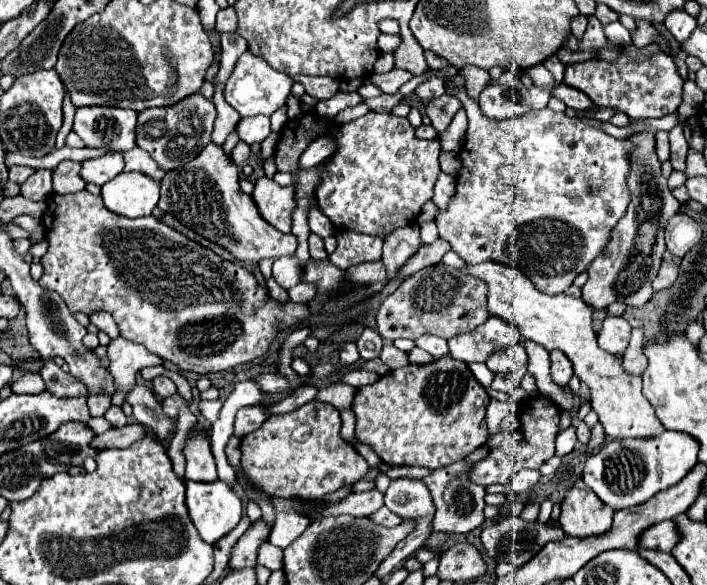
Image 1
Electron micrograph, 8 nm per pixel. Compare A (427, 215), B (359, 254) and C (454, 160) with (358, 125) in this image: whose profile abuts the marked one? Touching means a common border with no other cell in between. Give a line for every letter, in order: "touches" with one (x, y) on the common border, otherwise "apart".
A: touches (420, 210)
B: touches (360, 232)
C: touches (439, 162)

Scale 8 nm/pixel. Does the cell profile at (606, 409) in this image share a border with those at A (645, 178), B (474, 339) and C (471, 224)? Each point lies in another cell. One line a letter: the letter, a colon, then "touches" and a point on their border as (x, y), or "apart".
A: touches (586, 303)
B: touches (509, 323)
C: touches (519, 271)

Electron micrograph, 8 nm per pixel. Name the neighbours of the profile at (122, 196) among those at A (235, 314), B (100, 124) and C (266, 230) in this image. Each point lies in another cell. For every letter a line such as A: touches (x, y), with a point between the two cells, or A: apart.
A: touches (119, 213)
B: apart
C: touches (159, 193)

